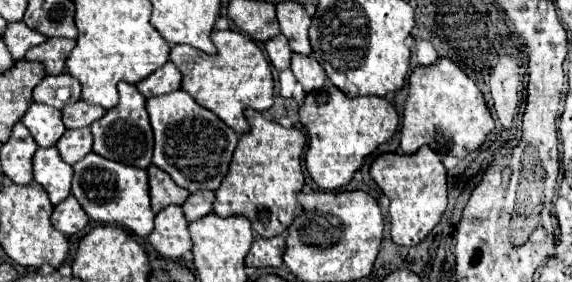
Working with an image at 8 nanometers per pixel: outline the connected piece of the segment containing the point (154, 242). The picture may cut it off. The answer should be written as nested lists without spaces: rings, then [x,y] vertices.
[[[181,206],[163,208],[155,218],[155,230],[149,234],[149,242],[165,258],[177,260],[193,248],[187,226],[189,222],[185,220]]]

